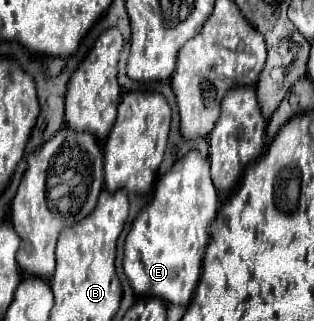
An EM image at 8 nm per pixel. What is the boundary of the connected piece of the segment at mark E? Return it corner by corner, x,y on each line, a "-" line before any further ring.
191,151
157,181
153,201
135,217
125,237
123,269
133,291
175,305
189,305
199,283
209,225
215,215
217,189
209,175
209,159
199,151

